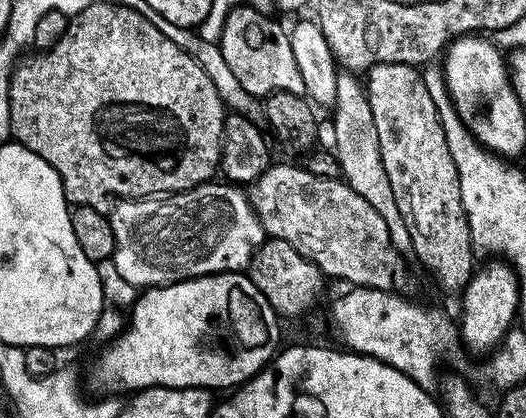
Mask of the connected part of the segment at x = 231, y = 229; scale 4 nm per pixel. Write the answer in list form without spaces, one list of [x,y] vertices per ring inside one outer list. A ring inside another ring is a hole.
[[[209,181],[198,185],[189,191],[178,191],[170,195],[161,195],[159,197],[149,197],[146,199],[122,199],[115,204],[116,207],[110,211],[108,220],[114,229],[114,253],[112,260],[114,265],[118,265],[118,273],[122,273],[122,277],[126,277],[126,281],[130,281],[130,285],[134,285],[138,289],[147,289],[149,287],[164,287],[167,283],[177,283],[183,279],[193,279],[194,277],[202,277],[203,275],[217,275],[218,273],[226,273],[227,271],[243,272],[252,254],[264,243],[266,238],[264,227],[260,224],[260,218],[257,217],[256,211],[252,204],[248,202],[248,196],[239,186],[229,185],[227,182]]]

